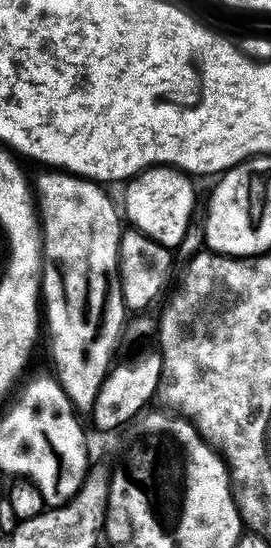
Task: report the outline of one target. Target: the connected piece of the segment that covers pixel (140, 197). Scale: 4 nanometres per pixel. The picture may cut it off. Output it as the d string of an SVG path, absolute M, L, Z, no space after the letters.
M170 167L143 170L126 186L126 220L139 232L161 243L166 249L178 250L193 229L191 220L195 217L194 183L196 184L188 174Z

